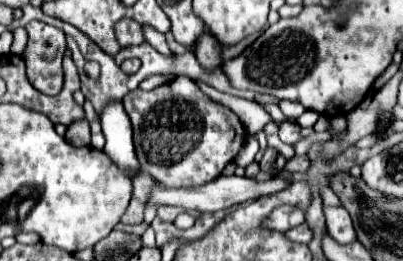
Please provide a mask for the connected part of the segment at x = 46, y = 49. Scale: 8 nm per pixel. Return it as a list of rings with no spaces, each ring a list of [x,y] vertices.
[[[37,20],[29,22],[25,30],[29,34],[29,42],[23,52],[27,78],[39,92],[55,96],[63,88],[61,58],[65,52],[65,34],[59,28]]]

